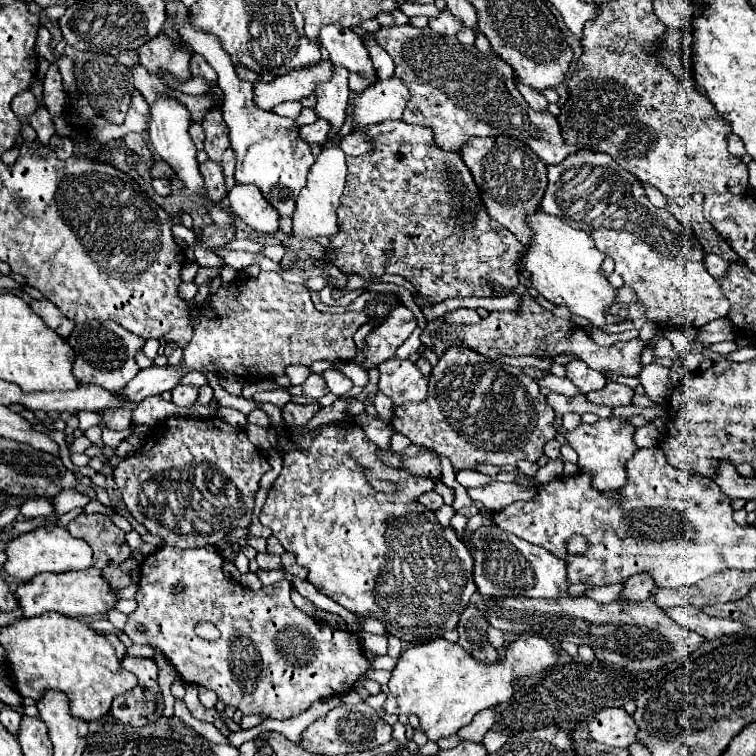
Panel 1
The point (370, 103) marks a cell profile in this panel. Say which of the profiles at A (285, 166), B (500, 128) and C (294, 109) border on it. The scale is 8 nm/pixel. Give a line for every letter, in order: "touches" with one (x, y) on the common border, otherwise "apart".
A: apart
B: touches (407, 89)
C: apart

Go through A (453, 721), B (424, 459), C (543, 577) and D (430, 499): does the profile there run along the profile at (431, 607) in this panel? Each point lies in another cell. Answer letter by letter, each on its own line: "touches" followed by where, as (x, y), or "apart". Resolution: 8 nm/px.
A: touches (427, 641)
B: touches (404, 468)
C: touches (472, 572)
D: touches (422, 503)

